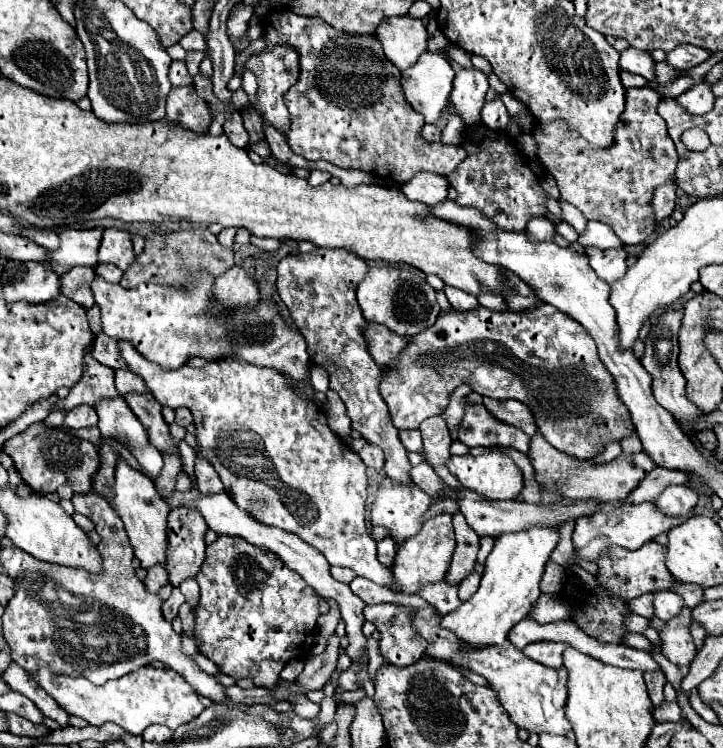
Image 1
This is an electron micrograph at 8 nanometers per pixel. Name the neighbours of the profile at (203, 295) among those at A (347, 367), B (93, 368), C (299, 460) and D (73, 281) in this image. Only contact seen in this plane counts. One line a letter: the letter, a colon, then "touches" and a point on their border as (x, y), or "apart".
A: touches (305, 340)
B: apart
C: touches (254, 365)
D: touches (92, 290)

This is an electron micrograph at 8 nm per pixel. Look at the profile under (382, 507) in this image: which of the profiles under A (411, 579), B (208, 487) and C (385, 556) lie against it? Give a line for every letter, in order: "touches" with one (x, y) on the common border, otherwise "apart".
A: touches (412, 536)
B: apart
C: touches (393, 540)

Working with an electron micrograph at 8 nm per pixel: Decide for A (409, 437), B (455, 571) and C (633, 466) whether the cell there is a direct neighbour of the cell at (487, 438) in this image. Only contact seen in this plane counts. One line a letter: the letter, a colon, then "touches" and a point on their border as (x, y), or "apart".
A: apart
B: apart
C: touches (529, 445)

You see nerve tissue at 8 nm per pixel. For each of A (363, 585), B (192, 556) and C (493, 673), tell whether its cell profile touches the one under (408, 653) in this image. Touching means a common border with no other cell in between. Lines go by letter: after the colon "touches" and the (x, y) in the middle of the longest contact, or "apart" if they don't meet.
A: touches (390, 603)
B: apart
C: touches (418, 633)

